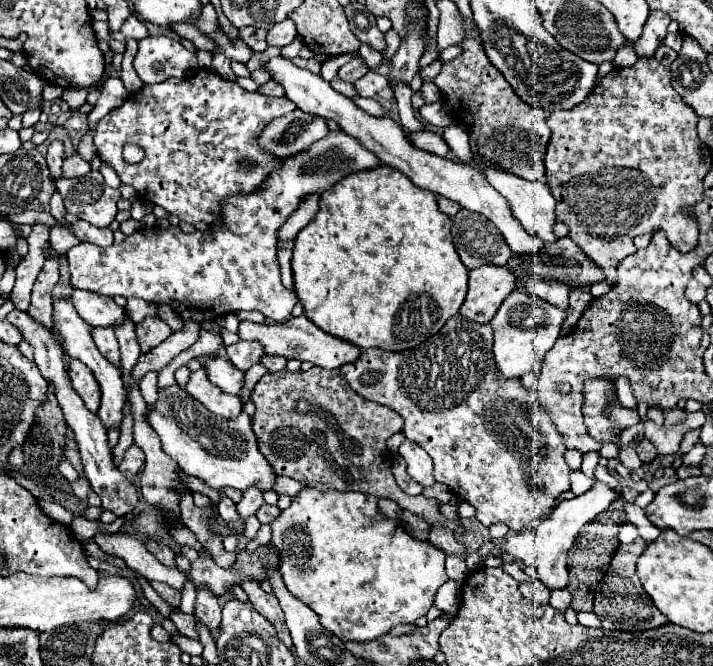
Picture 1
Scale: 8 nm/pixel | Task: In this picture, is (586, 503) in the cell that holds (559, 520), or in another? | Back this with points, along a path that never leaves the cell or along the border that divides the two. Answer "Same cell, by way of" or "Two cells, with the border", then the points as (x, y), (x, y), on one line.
Same cell, by way of (570, 509)

